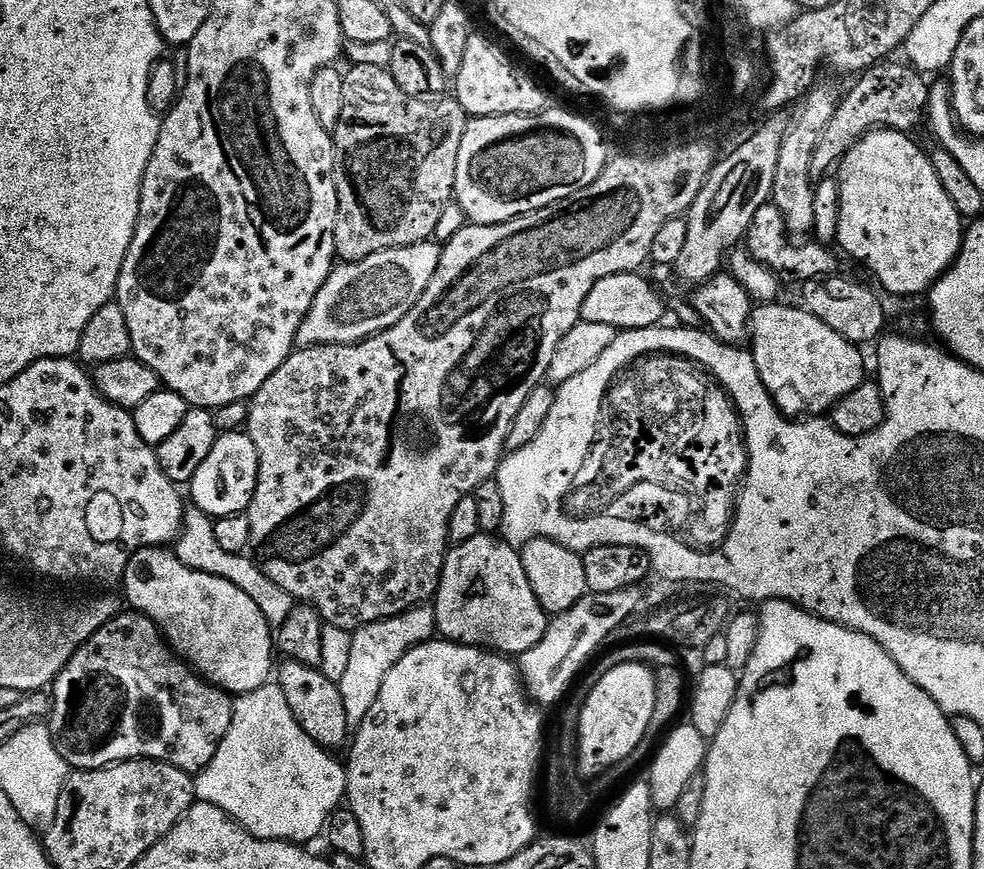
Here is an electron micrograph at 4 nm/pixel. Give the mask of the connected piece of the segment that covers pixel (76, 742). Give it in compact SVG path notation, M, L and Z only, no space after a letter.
M124 610L113 616L108 624L96 629L96 633L66 662L66 666L58 673L50 685L50 711L46 723L54 738L54 746L58 746L58 754L68 763L69 769L93 772L95 768L106 768L109 764L121 764L124 760L161 760L167 764L178 766L183 772L199 774L218 754L218 746L222 746L222 738L226 738L226 730L230 730L232 721L233 697L209 684L201 678L181 657L168 647L167 640L160 632L159 626L149 616L135 610Z

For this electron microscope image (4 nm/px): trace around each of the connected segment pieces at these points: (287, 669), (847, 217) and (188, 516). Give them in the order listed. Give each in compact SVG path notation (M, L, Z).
M284 660L281 665L278 668L278 683L282 694L286 694L290 714L298 718L298 726L302 726L302 730L306 730L306 734L310 734L318 746L329 750L343 749L349 743L350 729L346 722L346 706L342 703L339 683L326 678L326 674L319 668L311 668L302 662Z
M877 128L862 137L838 165L840 221L835 243L840 244L839 251L845 257L848 255L869 268L877 282L896 296L927 293L956 261L966 231L964 217L958 214L954 202L950 202L942 182L938 182L938 174L934 174L931 155L923 152L912 138L909 133L896 132L893 128Z
M188 506L184 509L184 527L180 539L175 541L174 551L176 559L190 566L190 570L202 570L202 574L214 574L218 578L226 578L226 582L234 582L238 590L250 594L258 610L262 610L269 626L278 626L286 622L286 618L290 618L294 607L292 596L286 594L286 590L282 590L278 582L270 582L270 578L262 574L262 570L256 565L251 555L222 550L222 546L218 546L218 538L214 538L213 517L207 516L195 506Z

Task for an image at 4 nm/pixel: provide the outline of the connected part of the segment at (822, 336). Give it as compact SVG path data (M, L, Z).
M773 302L770 304L760 304L752 313L752 323L750 325L750 351L754 362L758 366L758 374L762 374L762 382L766 386L769 396L772 397L773 402L776 403L777 408L789 418L820 418L825 414L831 413L835 408L836 403L842 398L846 398L846 394L850 394L850 390L858 390L860 384L865 383L866 376L864 376L864 356L857 345L852 344L846 338L842 338L842 334L838 334L838 330L830 330L830 326L826 326L826 322L822 322L814 314L810 314L808 309L803 306L791 308L785 302Z

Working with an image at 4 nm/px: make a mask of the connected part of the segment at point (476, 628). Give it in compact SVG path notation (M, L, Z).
M492 534L475 536L449 551L434 607L436 626L443 639L501 654L530 650L546 634L550 619L530 586L530 578L526 578L519 551Z

